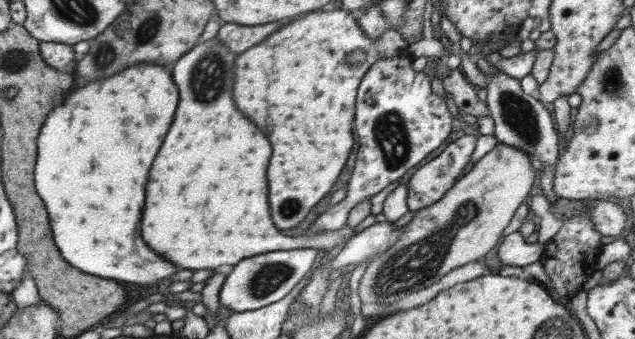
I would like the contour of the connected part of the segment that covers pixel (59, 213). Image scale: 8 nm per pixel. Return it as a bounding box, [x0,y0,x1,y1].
[35,63,178,286]

